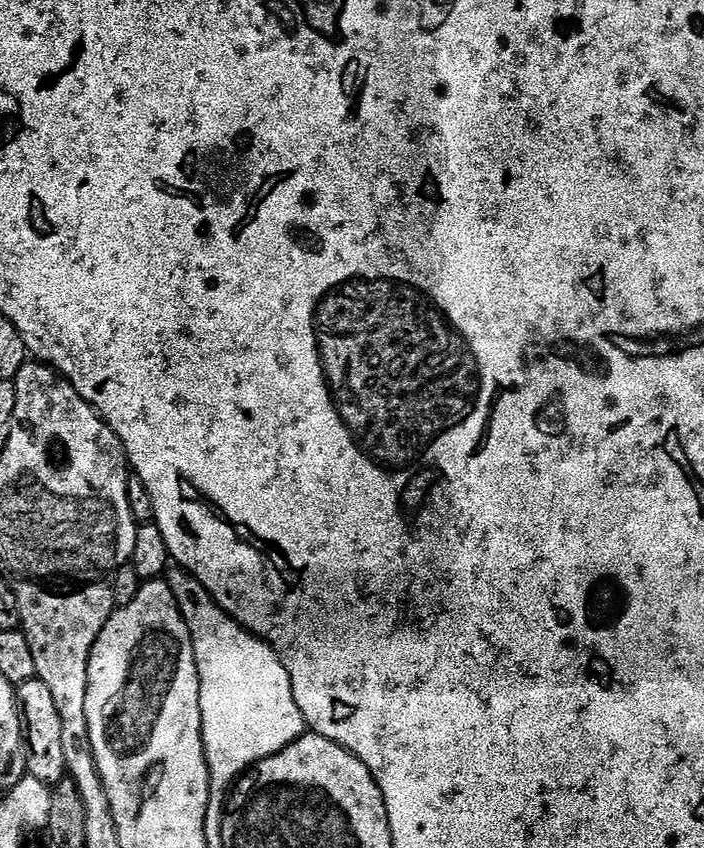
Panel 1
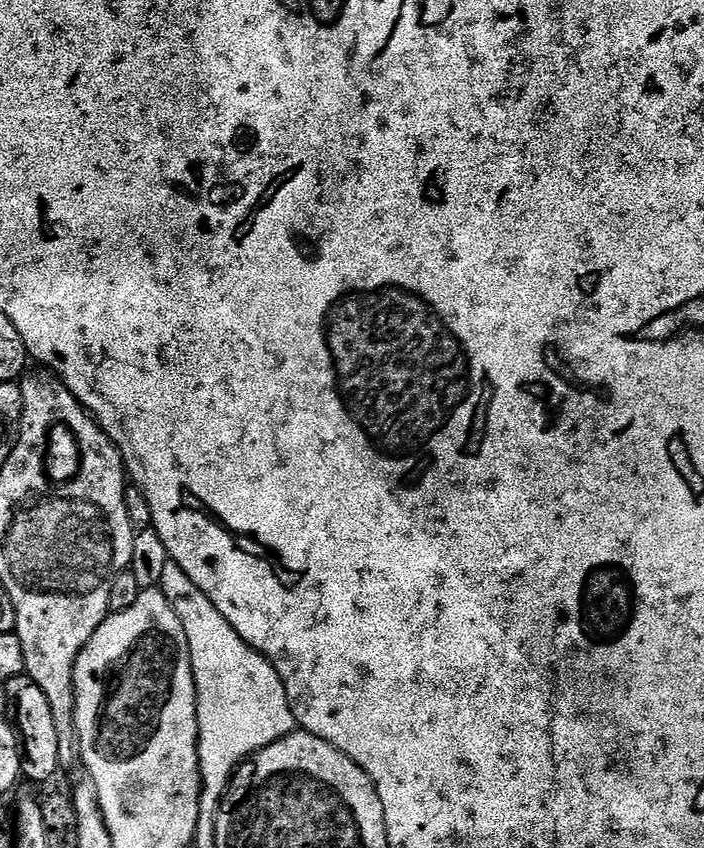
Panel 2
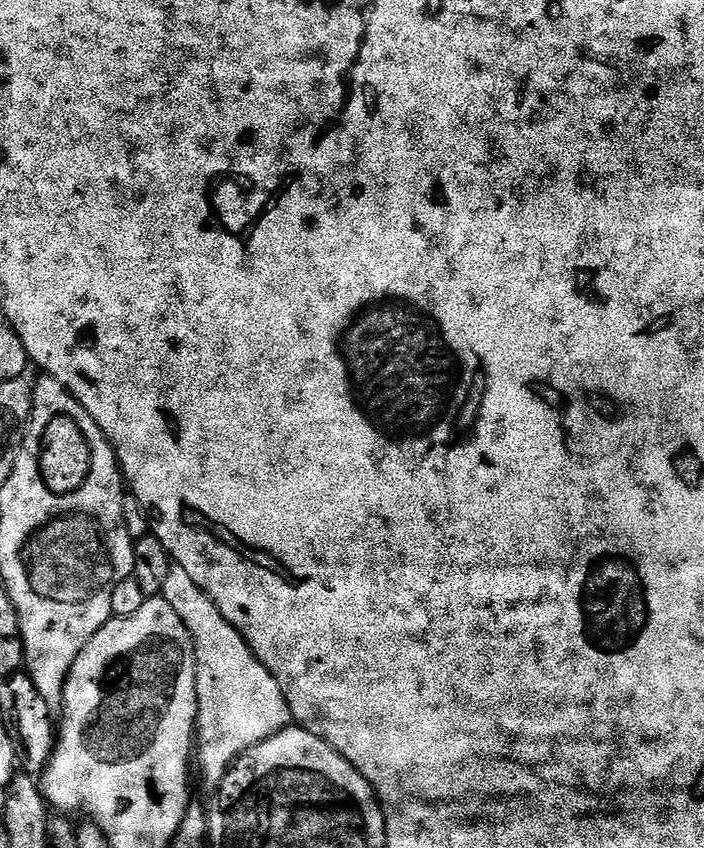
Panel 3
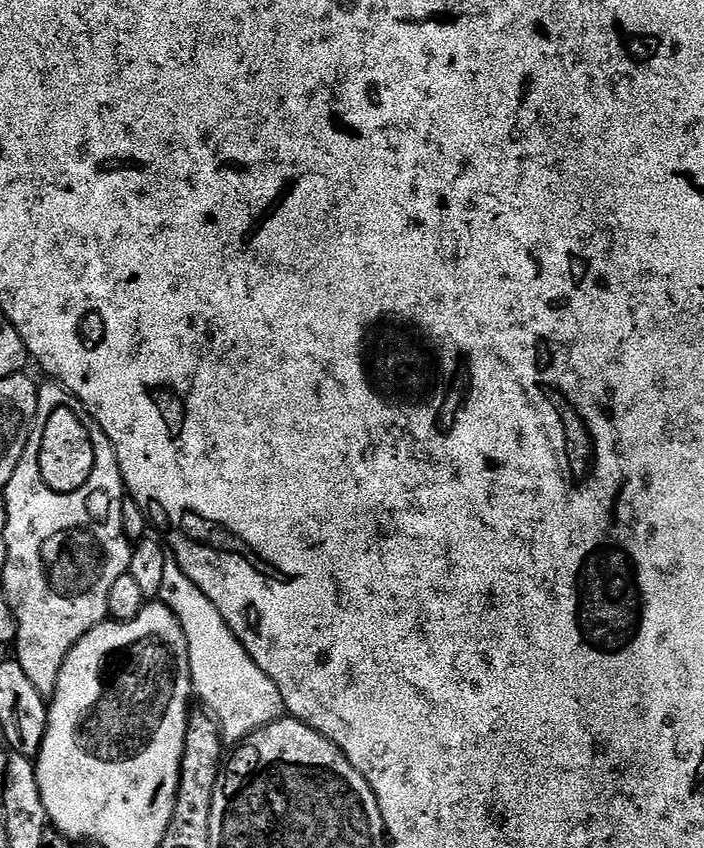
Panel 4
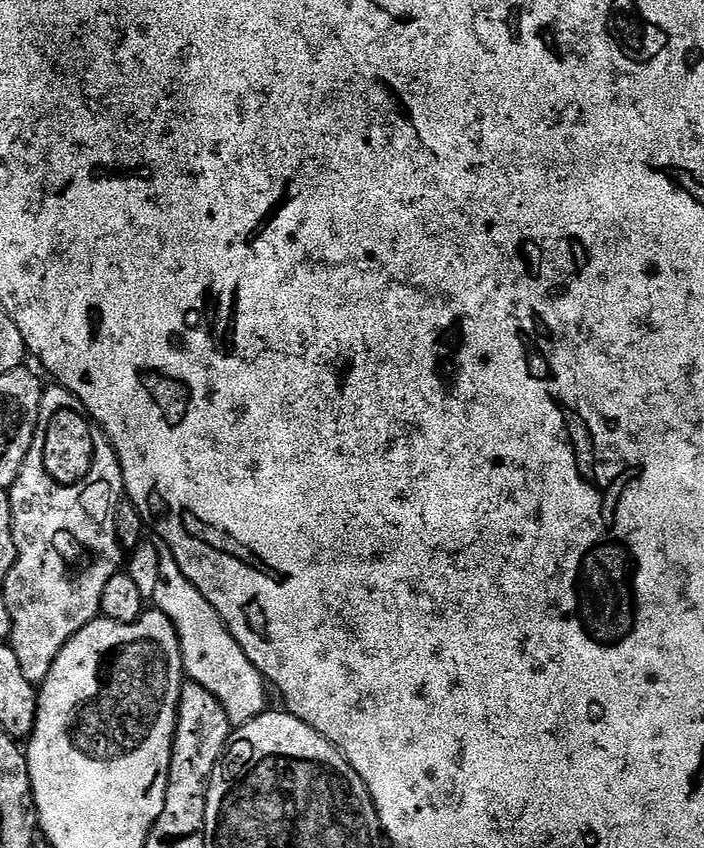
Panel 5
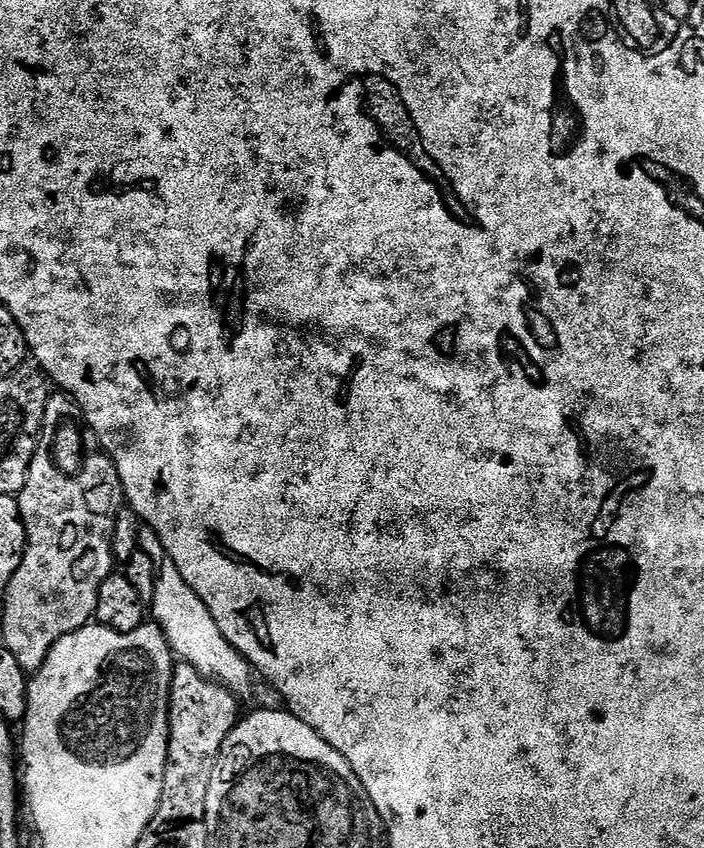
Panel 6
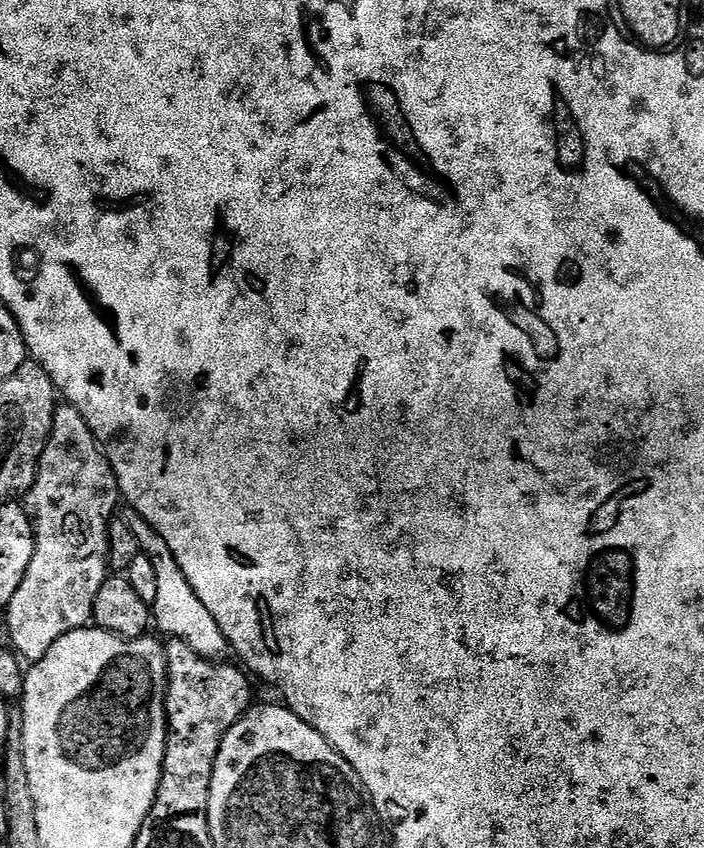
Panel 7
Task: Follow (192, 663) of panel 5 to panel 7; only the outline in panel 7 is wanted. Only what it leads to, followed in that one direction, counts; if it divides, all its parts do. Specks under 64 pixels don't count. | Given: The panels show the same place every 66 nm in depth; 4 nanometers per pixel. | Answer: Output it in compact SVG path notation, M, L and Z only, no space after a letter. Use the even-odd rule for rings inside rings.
M135 510L129 511L129 514L127 513L123 519L126 526L130 526L130 534L134 534L141 553L151 558L156 567L158 598L154 598L154 602L150 606L150 616L155 627L157 624L165 632L165 637L184 640L200 656L223 657L220 655L224 651L227 653L230 648L228 640L222 634L218 622L214 622L214 614L210 614L210 610L206 610L206 606L202 606L198 594L194 594L190 582L186 582L186 574L182 574L178 562L174 562L174 554L170 554L170 546L166 546L166 542L162 542L159 534Z

